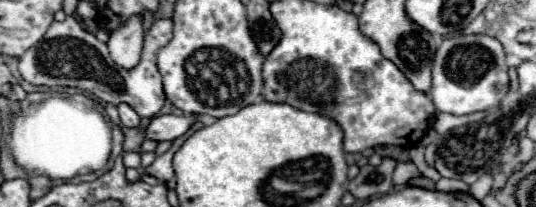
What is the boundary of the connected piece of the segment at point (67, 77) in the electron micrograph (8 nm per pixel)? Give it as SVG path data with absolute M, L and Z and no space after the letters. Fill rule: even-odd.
M68 16L64 22L52 22L44 38L20 56L18 70L22 78L34 86L82 88L98 96L102 102L126 102L144 120L150 120L162 110L166 102L166 94L162 90L162 76L156 68L156 52L172 40L172 24L172 18L158 18L146 34L142 60L132 70L124 70L120 66L114 66L108 54L108 46L104 42L100 42L92 32L84 30L74 16Z

